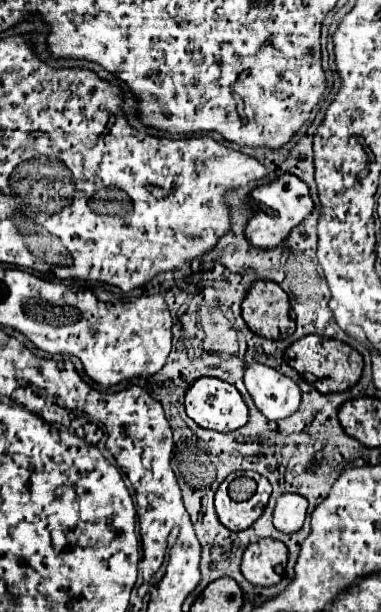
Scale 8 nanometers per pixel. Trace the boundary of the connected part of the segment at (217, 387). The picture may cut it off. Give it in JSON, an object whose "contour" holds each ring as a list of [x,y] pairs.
{"contour":[[[202,376],[196,382],[192,382],[192,386],[186,390],[184,406],[186,406],[186,414],[198,426],[210,428],[216,432],[232,432],[248,422],[248,406],[244,404],[240,392],[234,386],[230,386],[228,382],[218,380],[218,378]]]}

